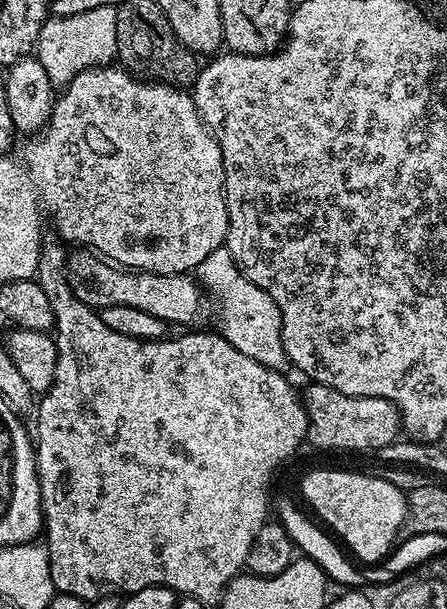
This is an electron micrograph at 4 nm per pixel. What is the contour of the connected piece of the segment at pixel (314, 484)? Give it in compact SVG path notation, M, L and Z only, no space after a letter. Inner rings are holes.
M316 468L305 474L300 492L304 495L303 503L313 508L311 511L339 537L357 561L378 564L397 543L408 498L404 490L377 474L367 476L364 472L343 472L340 468Z

